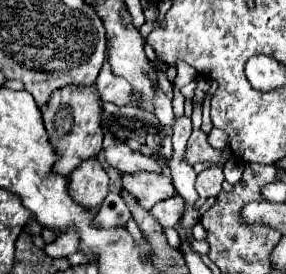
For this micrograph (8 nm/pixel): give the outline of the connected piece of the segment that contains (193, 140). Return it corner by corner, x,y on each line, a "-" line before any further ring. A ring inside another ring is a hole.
193,130
187,142
187,150
185,150
185,162
187,164
197,164
197,162
211,162
211,164
219,164
219,160
227,156
231,158
233,154
229,150
217,150
209,144
207,134
203,130

